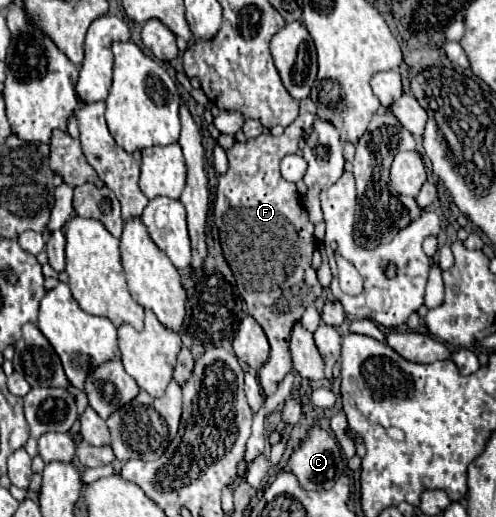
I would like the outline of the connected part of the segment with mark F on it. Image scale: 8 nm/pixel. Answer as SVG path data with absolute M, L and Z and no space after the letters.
M307 97L301 99L301 115L285 127L285 133L275 137L271 133L261 133L255 139L247 139L247 143L235 143L227 151L229 159L229 171L219 177L219 187L215 195L215 225L219 229L219 241L223 247L223 255L237 279L237 289L243 301L249 307L249 313L255 317L255 321L263 327L269 345L271 345L271 357L269 361L259 369L259 383L263 389L263 395L269 397L277 391L283 377L293 369L291 355L289 355L289 335L291 327L297 319L301 319L303 311L321 295L321 283L317 281L315 271L311 269L311 255L317 247L317 241L313 237L313 225L307 219L307 211L301 205L299 191L295 183L285 181L279 173L279 161L287 153L299 151L299 141L303 131L309 131L315 121L315 103Z

